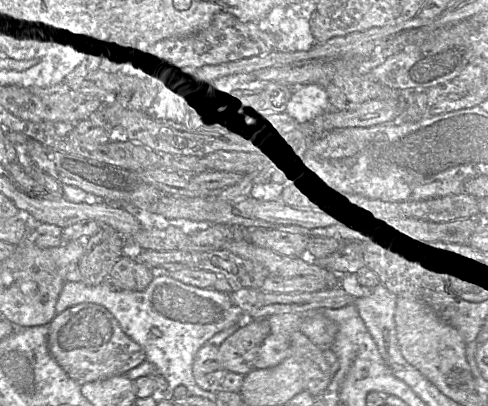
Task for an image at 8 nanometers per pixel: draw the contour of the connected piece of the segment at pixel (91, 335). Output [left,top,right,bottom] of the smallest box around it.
[48,303,146,385]

